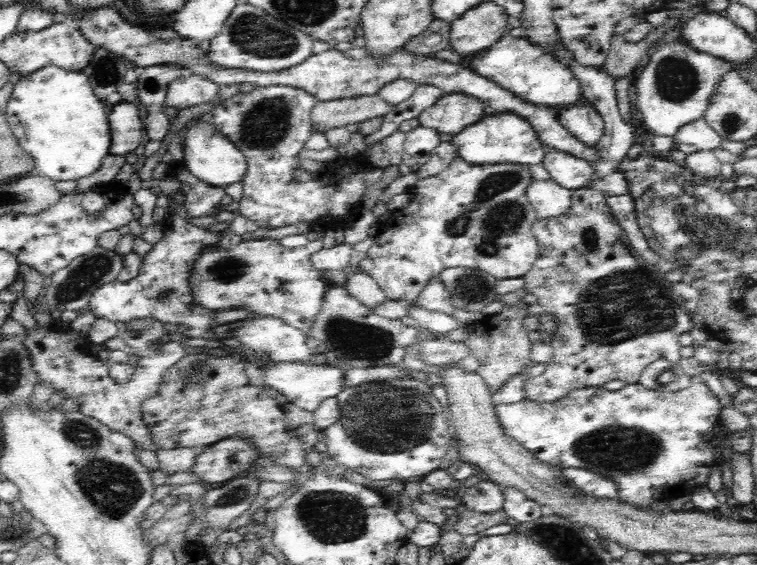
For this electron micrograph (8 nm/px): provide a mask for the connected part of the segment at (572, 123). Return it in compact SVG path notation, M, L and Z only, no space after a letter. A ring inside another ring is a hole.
M591 106L566 108L556 114L566 130L569 130L580 142L586 143L586 146L596 146L596 143L604 136L604 119Z

